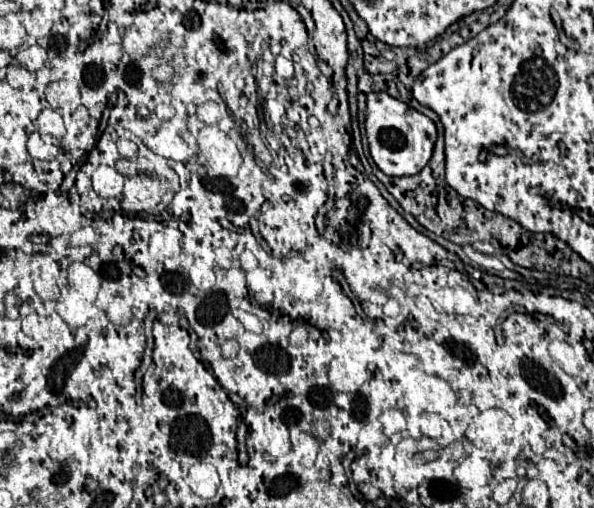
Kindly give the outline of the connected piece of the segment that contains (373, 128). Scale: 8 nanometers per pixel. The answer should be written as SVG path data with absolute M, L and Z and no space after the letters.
M389 93L367 95L365 133L367 133L369 153L375 165L389 177L407 177L419 173L431 159L433 145L437 139L435 123L429 117L415 111L403 101L393 99Z

